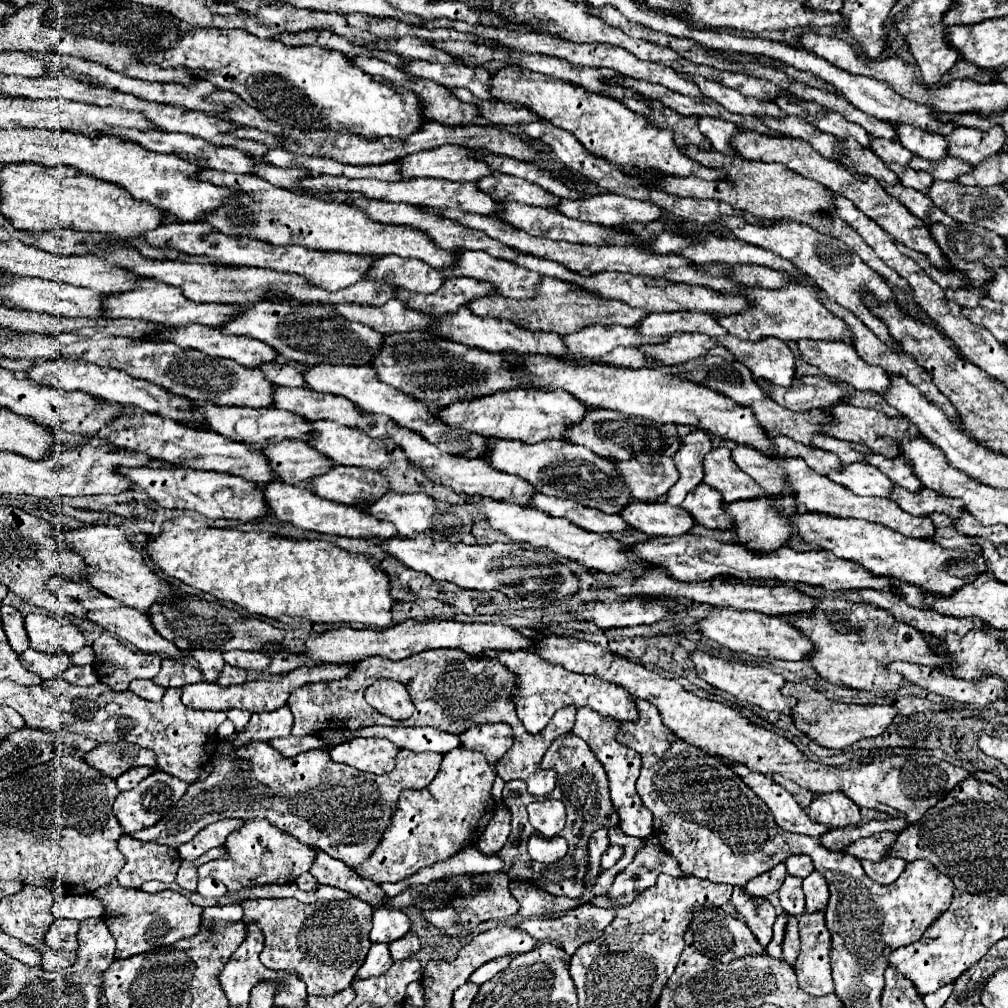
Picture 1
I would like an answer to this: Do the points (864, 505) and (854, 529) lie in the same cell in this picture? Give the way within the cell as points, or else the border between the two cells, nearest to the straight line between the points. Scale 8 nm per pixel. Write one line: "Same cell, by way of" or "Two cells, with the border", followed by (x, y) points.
Two cells, with the border (808, 511), (827, 514), (836, 518), (867, 520), (868, 522), (891, 528), (893, 531), (900, 532), (900, 534), (912, 537), (913, 539), (932, 539)

